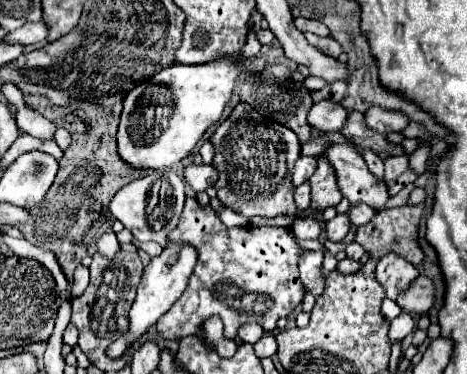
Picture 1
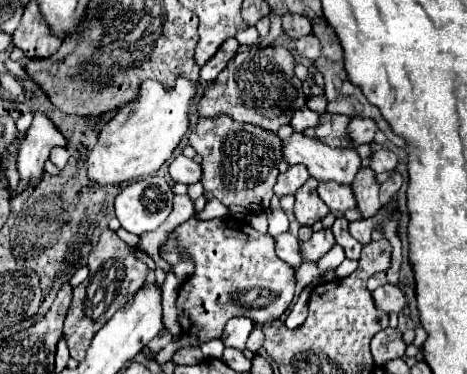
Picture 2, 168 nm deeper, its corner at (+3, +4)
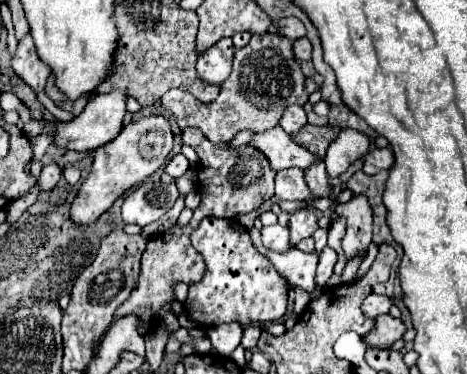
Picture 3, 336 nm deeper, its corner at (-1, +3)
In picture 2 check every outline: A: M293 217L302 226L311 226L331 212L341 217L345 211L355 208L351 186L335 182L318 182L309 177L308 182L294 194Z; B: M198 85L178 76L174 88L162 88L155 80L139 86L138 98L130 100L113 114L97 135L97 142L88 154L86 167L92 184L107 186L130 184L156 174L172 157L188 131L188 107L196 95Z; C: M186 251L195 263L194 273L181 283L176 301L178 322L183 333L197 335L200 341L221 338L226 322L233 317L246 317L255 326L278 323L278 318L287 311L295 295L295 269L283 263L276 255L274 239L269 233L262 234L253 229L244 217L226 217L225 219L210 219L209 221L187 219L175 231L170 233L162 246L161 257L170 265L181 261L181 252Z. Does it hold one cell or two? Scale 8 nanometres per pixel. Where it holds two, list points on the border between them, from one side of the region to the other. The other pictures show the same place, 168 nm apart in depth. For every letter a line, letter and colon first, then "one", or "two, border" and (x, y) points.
A: two, border (318, 182), (316, 192), (330, 211)
B: one
C: one

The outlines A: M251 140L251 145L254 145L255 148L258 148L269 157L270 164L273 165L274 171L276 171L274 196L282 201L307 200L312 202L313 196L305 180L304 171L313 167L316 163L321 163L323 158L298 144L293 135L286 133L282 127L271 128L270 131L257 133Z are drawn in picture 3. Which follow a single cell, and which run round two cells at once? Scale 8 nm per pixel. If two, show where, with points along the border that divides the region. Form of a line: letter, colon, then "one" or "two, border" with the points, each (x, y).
A: two, border (276, 171), (289, 167), (298, 167), (303, 171)

